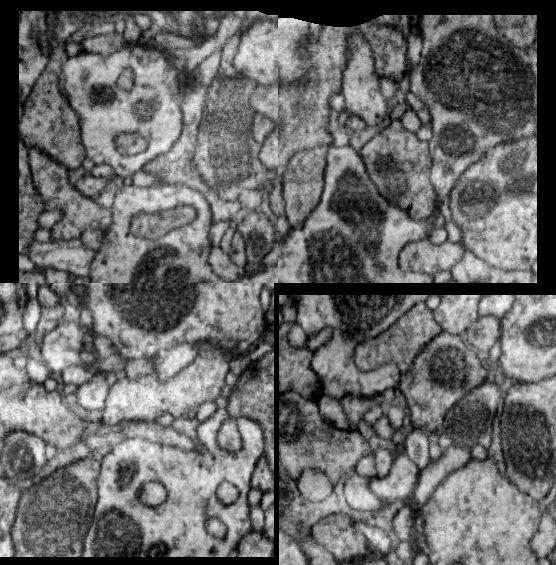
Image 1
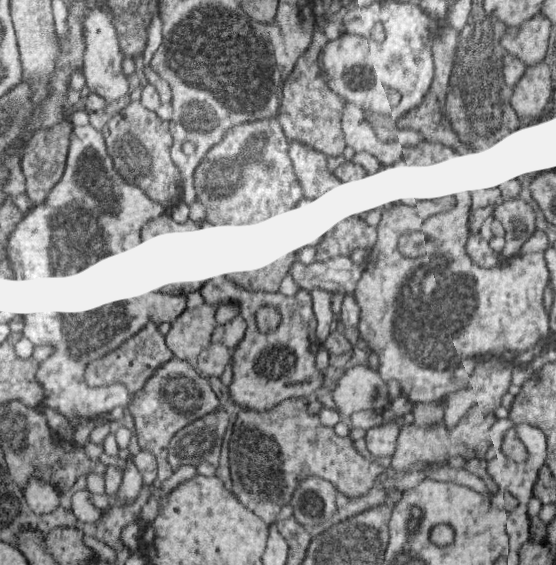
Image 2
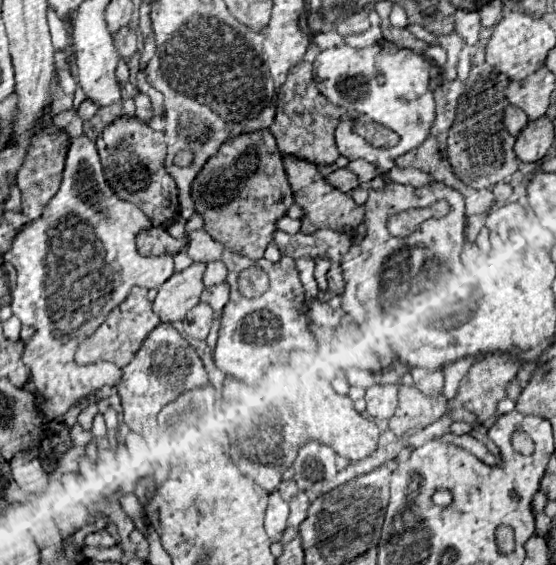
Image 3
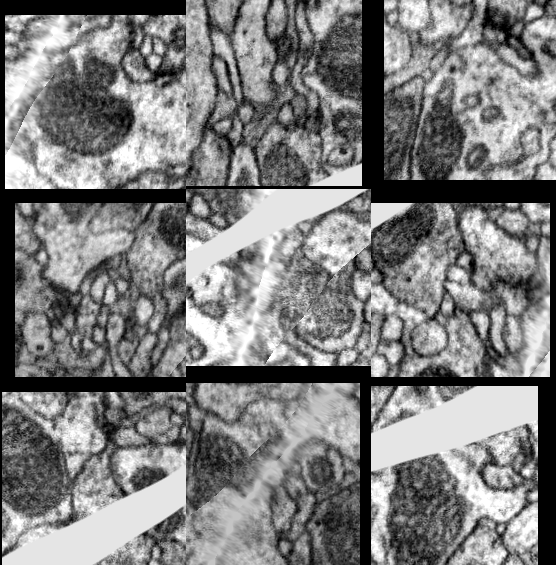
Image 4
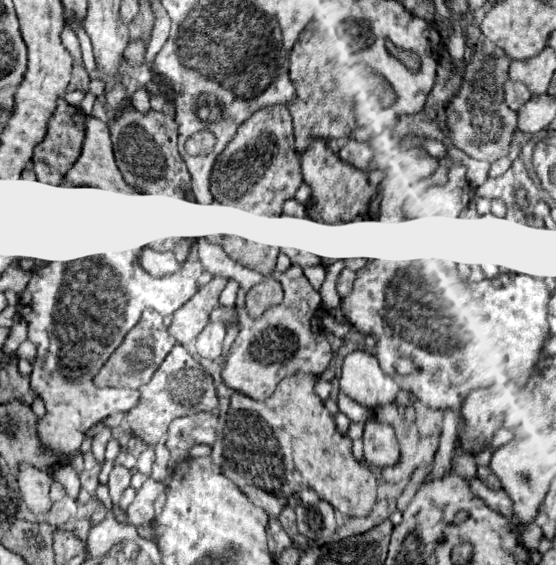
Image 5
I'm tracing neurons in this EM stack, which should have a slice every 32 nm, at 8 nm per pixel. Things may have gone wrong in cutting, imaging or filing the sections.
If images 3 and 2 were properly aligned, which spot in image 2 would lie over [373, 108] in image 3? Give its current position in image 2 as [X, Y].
[379, 97]

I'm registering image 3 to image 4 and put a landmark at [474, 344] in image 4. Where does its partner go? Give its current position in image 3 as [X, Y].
[296, 284]

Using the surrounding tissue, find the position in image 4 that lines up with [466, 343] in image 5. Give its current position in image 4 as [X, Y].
[117, 140]

